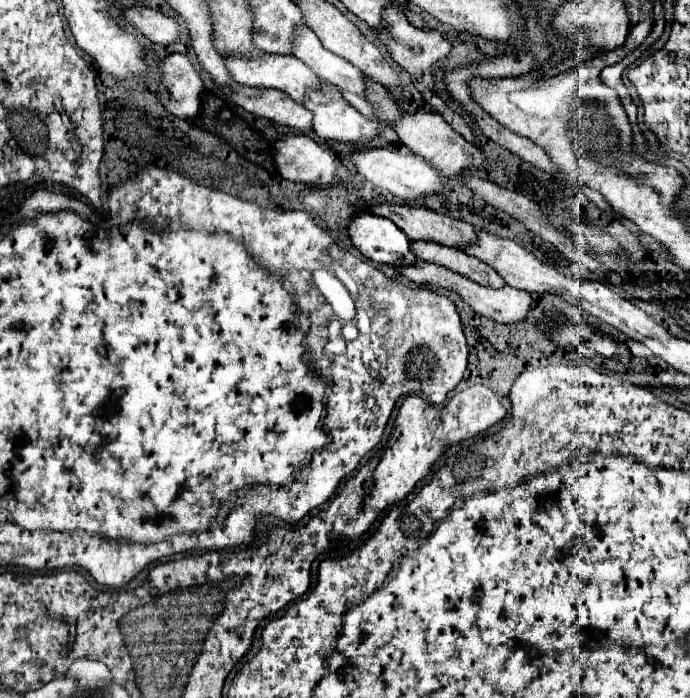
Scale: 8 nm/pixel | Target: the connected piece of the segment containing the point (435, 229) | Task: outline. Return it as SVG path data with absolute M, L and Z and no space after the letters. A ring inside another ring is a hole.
M378 203L376 213L390 221L394 221L408 239L424 239L424 241L436 241L448 247L462 249L464 243L472 243L476 239L476 231L470 223L452 219L448 215L442 215L434 209L426 207L412 207L412 205L390 205L390 203Z

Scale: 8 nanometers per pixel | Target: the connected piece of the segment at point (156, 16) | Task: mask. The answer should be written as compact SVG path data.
M134 5L122 11L124 19L134 25L146 39L160 45L170 45L178 39L178 23L156 9Z

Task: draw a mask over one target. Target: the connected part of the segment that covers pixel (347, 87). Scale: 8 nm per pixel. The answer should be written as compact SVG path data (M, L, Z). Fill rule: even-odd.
M304 29L304 33L300 33L300 37L296 37L292 55L296 59L304 61L304 65L308 65L324 81L328 81L344 91L356 93L356 95L364 93L362 71L352 67L346 59L324 49L322 43L318 41L316 33L312 33L310 29Z

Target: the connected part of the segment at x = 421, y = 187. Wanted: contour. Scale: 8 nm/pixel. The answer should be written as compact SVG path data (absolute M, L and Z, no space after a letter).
M354 149L348 155L348 161L354 163L356 171L372 181L374 185L388 189L392 195L404 199L404 201L414 201L420 195L430 195L430 193L440 193L442 191L442 179L440 173L424 161L416 153L400 153L396 149Z

